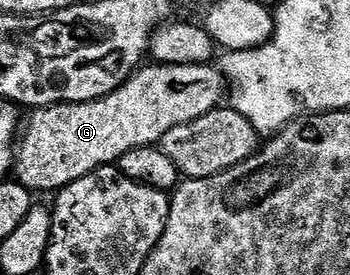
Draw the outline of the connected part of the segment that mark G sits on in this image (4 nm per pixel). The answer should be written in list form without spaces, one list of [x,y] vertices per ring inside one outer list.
[[[162,63],[152,66],[136,72],[116,93],[99,101],[40,108],[27,131],[18,184],[32,191],[67,189],[114,161],[122,162],[126,153],[158,146],[174,129],[201,119],[220,104],[219,89],[215,86],[219,73],[215,67]]]

